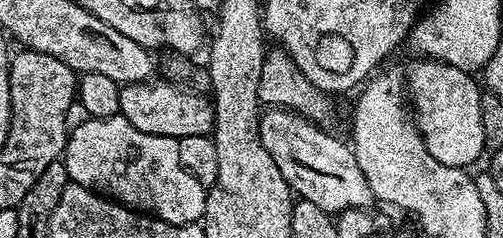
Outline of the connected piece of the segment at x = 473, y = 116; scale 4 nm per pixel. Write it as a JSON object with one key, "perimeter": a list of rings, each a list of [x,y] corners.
{"perimeter":[[[435,59],[416,60],[406,76],[414,101],[417,129],[430,148],[430,156],[442,164],[471,167],[471,162],[478,161],[480,154],[485,153],[482,105],[479,103],[481,83],[476,83],[469,71]]]}

